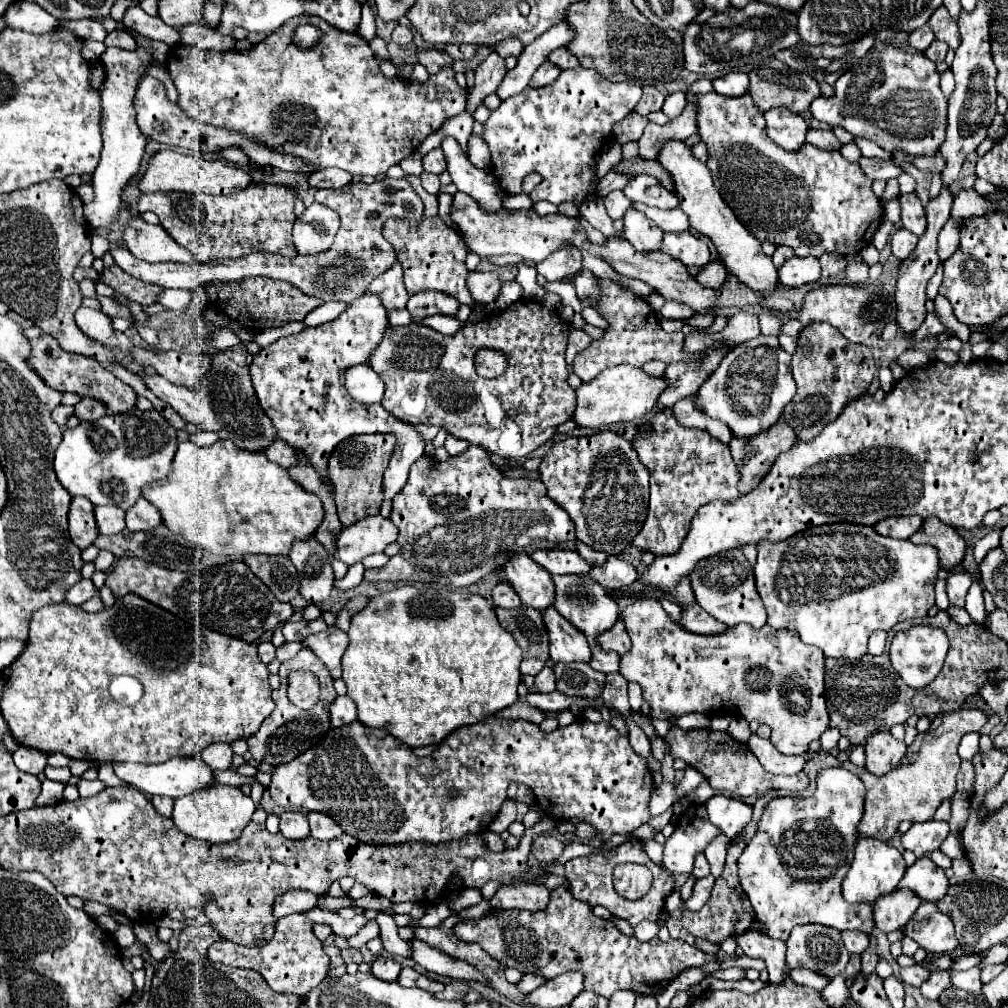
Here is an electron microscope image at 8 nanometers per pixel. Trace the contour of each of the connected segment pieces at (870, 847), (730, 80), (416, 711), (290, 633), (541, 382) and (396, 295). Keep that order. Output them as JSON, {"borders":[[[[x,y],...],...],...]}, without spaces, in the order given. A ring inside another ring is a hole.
{"borders":[[[[859,838],[857,846],[855,846],[855,858],[851,862],[851,868],[843,880],[843,898],[851,904],[857,902],[867,902],[871,904],[875,898],[893,892],[899,884],[899,880],[903,878],[907,870],[907,864],[901,856],[901,852],[885,842],[885,840],[877,840],[877,838]]],[[[729,72],[721,78],[715,78],[713,88],[721,96],[741,96],[743,92],[747,92],[747,74],[745,72]]],[[[431,582],[423,584],[423,586],[407,584],[407,586],[401,586],[401,588],[393,588],[389,592],[383,592],[379,596],[373,596],[367,602],[367,606],[353,616],[351,628],[349,628],[347,634],[349,634],[349,646],[343,654],[343,682],[347,686],[347,696],[357,704],[359,722],[365,724],[365,726],[371,726],[371,728],[387,728],[387,732],[391,736],[399,738],[403,744],[407,744],[411,748],[427,746],[427,744],[439,744],[455,728],[481,722],[483,718],[487,718],[487,714],[493,716],[495,712],[515,704],[515,700],[517,700],[517,686],[521,682],[521,672],[519,672],[521,648],[517,646],[515,638],[505,628],[501,628],[489,600],[485,600],[481,596],[451,590],[447,586],[435,586]]],[[[317,618],[313,622],[307,622],[307,620],[299,620],[299,622],[287,622],[283,626],[283,636],[287,642],[303,642],[303,638],[307,638],[309,634],[315,634],[315,632],[321,632],[325,630],[327,624],[323,622],[323,618]]],[[[515,302],[513,306],[509,306],[507,310],[503,312],[491,312],[487,314],[483,320],[479,322],[467,322],[463,326],[463,330],[459,330],[459,334],[455,336],[443,336],[439,334],[437,330],[429,328],[429,326],[423,326],[421,322],[411,322],[407,326],[387,326],[385,334],[383,334],[383,340],[379,342],[379,346],[375,348],[375,352],[371,354],[369,358],[369,364],[371,368],[383,378],[385,382],[385,396],[381,400],[383,408],[387,408],[387,412],[391,412],[395,418],[407,422],[407,424],[413,424],[413,426],[419,426],[419,424],[431,424],[431,426],[441,426],[441,428],[447,428],[449,434],[453,434],[455,438],[463,438],[475,446],[481,446],[485,448],[487,452],[493,452],[493,454],[499,454],[499,456],[505,456],[505,458],[523,458],[527,454],[531,454],[535,448],[539,448],[541,444],[545,444],[547,440],[551,440],[551,436],[555,434],[555,428],[563,422],[567,422],[571,418],[571,410],[575,410],[575,390],[567,384],[567,362],[565,362],[565,348],[567,348],[567,336],[569,336],[569,326],[557,316],[557,312],[553,308],[543,308],[539,302]],[[481,346],[487,346],[487,348],[499,348],[507,354],[507,362],[509,362],[509,368],[505,370],[503,376],[499,378],[493,378],[493,380],[483,380],[477,376],[477,372],[473,370],[473,356],[475,356],[475,350],[479,350]]],[[[395,260],[395,264],[389,270],[385,270],[379,278],[375,278],[375,282],[371,282],[367,292],[379,296],[387,310],[395,310],[399,306],[405,306],[409,294],[407,294],[405,284],[403,284],[401,262]]]]}

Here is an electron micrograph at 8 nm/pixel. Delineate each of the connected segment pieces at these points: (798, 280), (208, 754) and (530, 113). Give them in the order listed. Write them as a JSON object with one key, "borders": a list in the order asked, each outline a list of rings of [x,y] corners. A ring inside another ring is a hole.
{"borders":[[[[789,258],[779,268],[779,280],[787,288],[797,288],[809,282],[817,282],[821,278],[821,264],[817,258]]],[[[209,744],[199,756],[207,766],[211,766],[211,770],[227,770],[231,766],[233,750],[229,744]]],[[[583,66],[563,70],[561,76],[543,88],[523,90],[501,102],[483,124],[481,138],[491,150],[491,172],[507,194],[521,194],[523,180],[537,172],[543,180],[529,198],[547,200],[555,206],[573,202],[579,194],[595,194],[593,182],[597,154],[613,136],[613,126],[629,116],[641,98],[641,88],[629,82],[609,82],[597,70]]]]}

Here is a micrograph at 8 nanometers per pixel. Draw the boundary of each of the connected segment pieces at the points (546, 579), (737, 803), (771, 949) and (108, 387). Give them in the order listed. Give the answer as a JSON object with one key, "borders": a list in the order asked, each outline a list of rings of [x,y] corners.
{"borders":[[[[517,556],[507,562],[501,580],[507,580],[519,594],[521,602],[531,608],[545,610],[555,602],[555,584],[551,574],[531,556]]],[[[715,794],[705,802],[711,824],[715,824],[727,838],[735,838],[751,822],[753,808],[741,800]]],[[[747,930],[739,936],[735,936],[737,944],[743,948],[743,952],[751,958],[761,958],[767,964],[769,982],[779,984],[783,982],[783,968],[785,968],[785,944],[781,940],[773,940],[769,936],[763,936],[757,930]]],[[[43,334],[39,338],[31,340],[31,358],[29,358],[31,366],[35,366],[37,374],[55,390],[61,392],[77,392],[81,396],[91,396],[97,398],[101,402],[107,404],[107,408],[115,414],[119,412],[127,412],[135,406],[137,394],[133,392],[131,386],[127,386],[125,382],[121,382],[119,378],[115,378],[109,370],[105,370],[99,362],[95,362],[93,358],[87,358],[83,354],[73,354],[73,352],[65,352],[61,350],[61,346],[57,344],[55,338],[51,338],[49,334]]]]}

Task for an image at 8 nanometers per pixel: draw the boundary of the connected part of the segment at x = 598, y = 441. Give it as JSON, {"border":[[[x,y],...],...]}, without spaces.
{"border":[[[599,432],[593,436],[573,438],[567,436],[553,444],[553,448],[543,456],[539,466],[539,478],[547,486],[547,494],[567,510],[577,528],[577,540],[587,544],[593,550],[605,554],[621,554],[627,546],[631,546],[633,538],[639,534],[649,502],[649,470],[641,466],[633,446],[615,432]]]}

